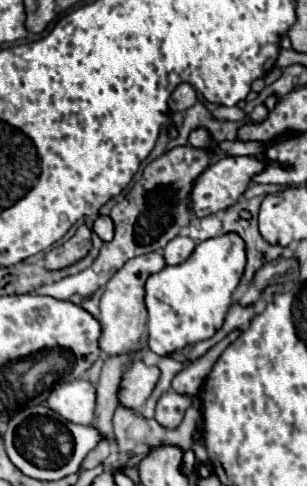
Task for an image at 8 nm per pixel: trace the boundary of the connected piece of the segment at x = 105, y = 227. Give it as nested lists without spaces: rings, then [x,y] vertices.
[[[97,217],[97,221],[93,223],[93,229],[103,241],[113,239],[113,221],[109,217]]]

